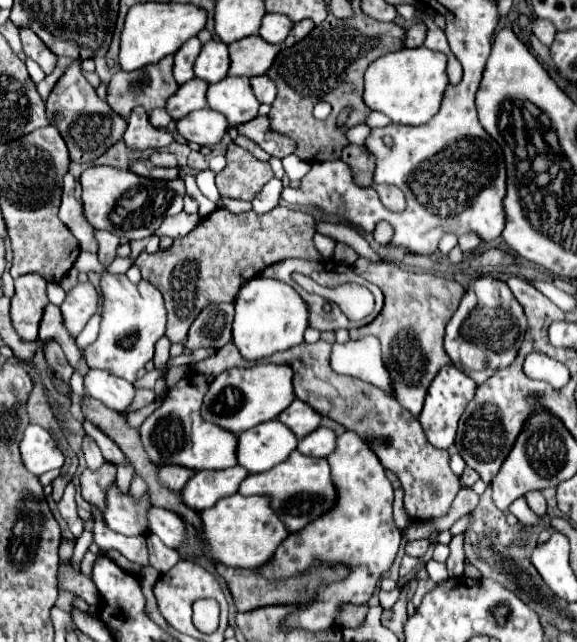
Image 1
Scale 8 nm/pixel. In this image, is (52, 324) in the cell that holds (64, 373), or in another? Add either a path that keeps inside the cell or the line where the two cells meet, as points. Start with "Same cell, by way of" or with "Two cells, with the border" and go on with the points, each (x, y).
Two cells, with the border (43, 342), (47, 342), (50, 340), (58, 341), (61, 344), (61, 347), (63, 348), (65, 355), (67, 356), (68, 362), (73, 366), (74, 370)

